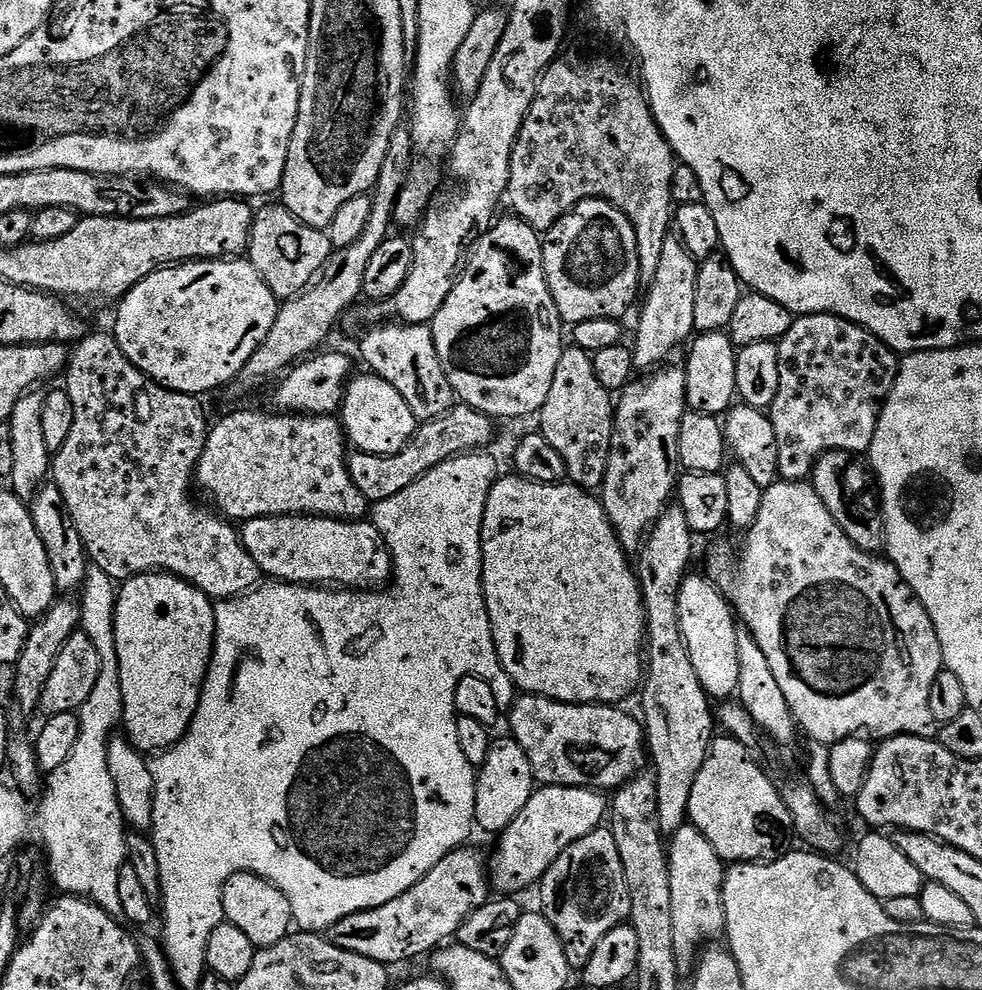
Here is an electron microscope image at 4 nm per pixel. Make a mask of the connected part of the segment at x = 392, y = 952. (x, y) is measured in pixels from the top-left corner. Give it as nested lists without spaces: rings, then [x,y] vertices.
[[[461,846],[446,854],[430,874],[426,874],[406,894],[398,894],[394,902],[386,902],[386,906],[378,906],[370,910],[362,910],[358,914],[350,914],[342,918],[335,926],[328,929],[328,941],[342,950],[350,950],[354,954],[362,954],[362,958],[370,958],[385,966],[400,964],[403,960],[412,960],[415,956],[427,957],[437,948],[447,945],[455,937],[456,932],[466,922],[466,918],[478,906],[490,899],[490,864],[476,848]]]

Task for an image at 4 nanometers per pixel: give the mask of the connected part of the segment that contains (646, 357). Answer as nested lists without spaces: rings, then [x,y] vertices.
[[[669,234],[665,244],[662,245],[658,270],[654,270],[654,278],[647,281],[646,291],[639,305],[640,321],[636,324],[636,344],[631,345],[632,363],[637,369],[652,370],[663,365],[675,348],[683,349],[693,339],[696,332],[694,326],[696,287],[698,287],[698,261],[692,257],[690,250],[686,250],[686,246],[682,246],[682,242],[675,234]]]

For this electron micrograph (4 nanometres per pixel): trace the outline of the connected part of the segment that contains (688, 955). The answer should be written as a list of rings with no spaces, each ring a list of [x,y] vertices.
[[[686,822],[677,832],[671,833],[666,847],[670,870],[670,903],[674,918],[674,954],[678,966],[688,970],[695,965],[705,945],[712,942],[707,940],[725,935],[722,890],[726,864],[714,846],[710,846],[706,834],[698,831],[691,822]]]

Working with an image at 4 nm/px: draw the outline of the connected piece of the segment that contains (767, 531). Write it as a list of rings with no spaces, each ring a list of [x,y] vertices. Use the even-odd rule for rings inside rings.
[[[777,479],[775,484],[765,488],[762,506],[758,506],[758,516],[743,536],[744,549],[740,552],[740,560],[719,560],[718,557],[712,556],[708,560],[706,575],[732,605],[739,623],[748,629],[754,642],[758,642],[762,654],[766,654],[766,662],[770,662],[770,671],[778,681],[782,694],[786,694],[786,702],[799,731],[803,735],[805,732],[808,740],[817,740],[829,746],[846,739],[847,736],[864,733],[869,737],[880,736],[879,738],[921,736],[927,740],[933,739],[937,735],[938,725],[934,713],[930,710],[930,686],[934,686],[934,678],[938,678],[944,668],[942,646],[938,642],[934,622],[930,622],[930,614],[926,614],[926,606],[922,606],[920,599],[912,593],[891,560],[880,554],[858,550],[858,546],[854,546],[854,542],[850,542],[846,534],[842,534],[842,526],[838,526],[838,522],[830,518],[826,502],[818,498],[811,482],[802,480]]]

